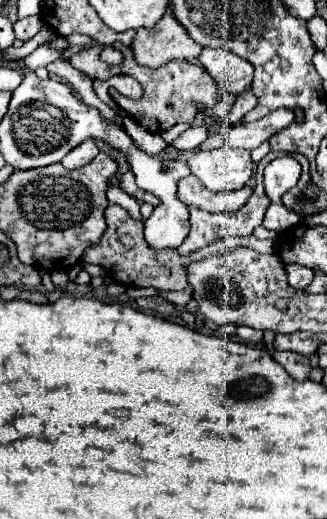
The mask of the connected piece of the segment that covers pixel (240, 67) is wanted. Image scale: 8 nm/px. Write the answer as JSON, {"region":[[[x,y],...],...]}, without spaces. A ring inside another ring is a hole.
{"region":[[[202,49],[198,61],[218,83],[222,93],[244,93],[250,83],[254,69],[252,65],[226,49]]]}

